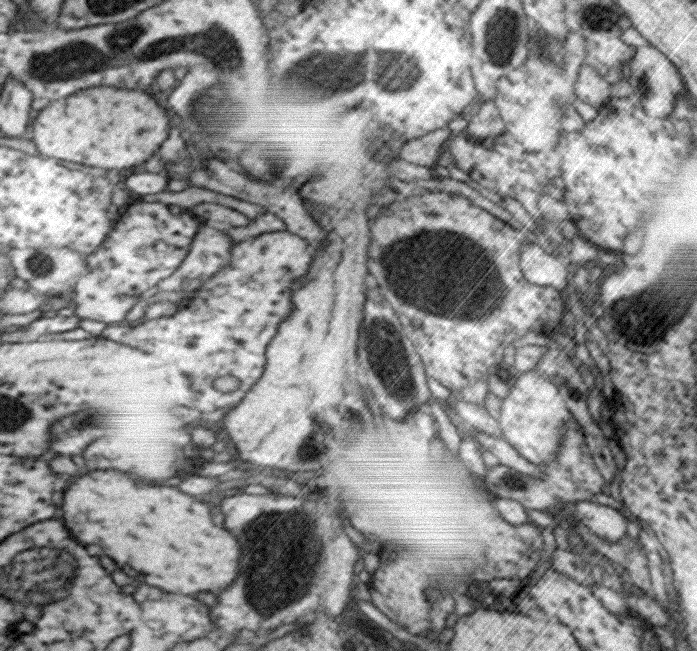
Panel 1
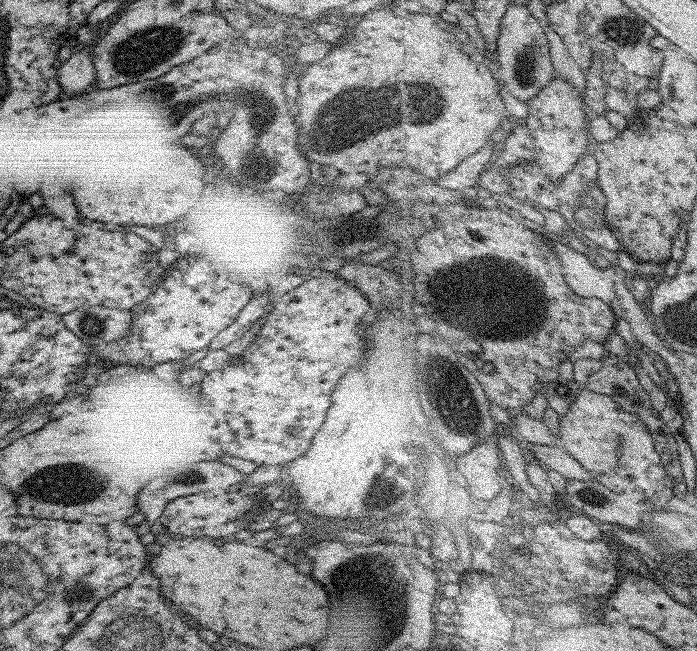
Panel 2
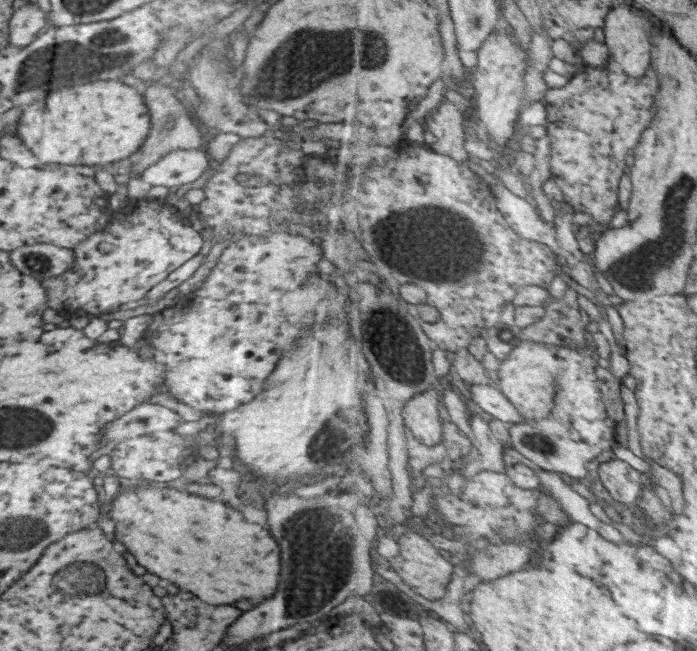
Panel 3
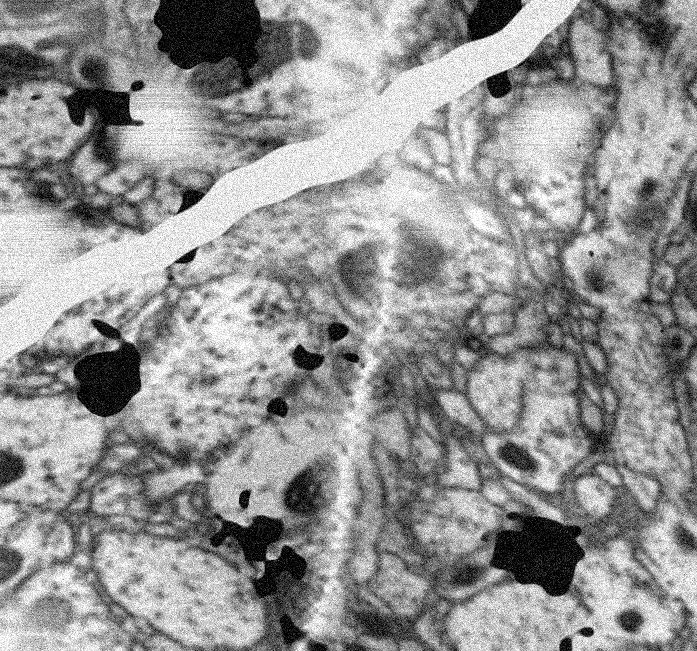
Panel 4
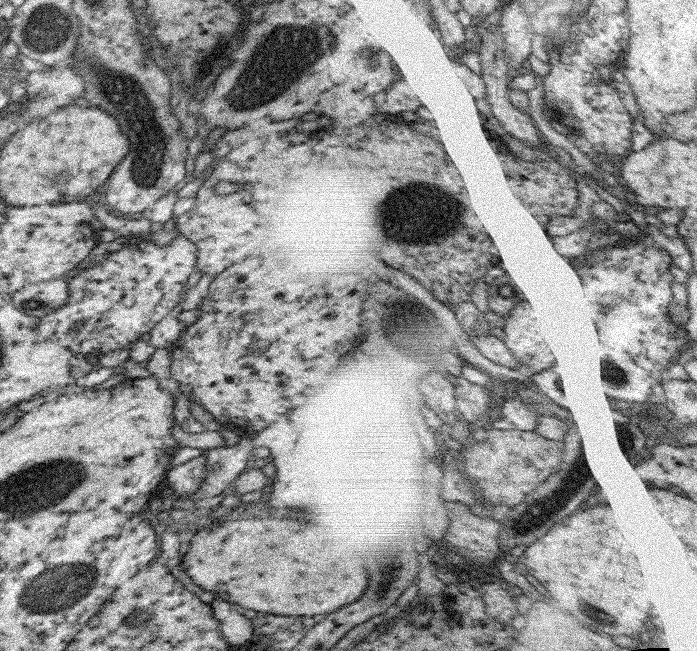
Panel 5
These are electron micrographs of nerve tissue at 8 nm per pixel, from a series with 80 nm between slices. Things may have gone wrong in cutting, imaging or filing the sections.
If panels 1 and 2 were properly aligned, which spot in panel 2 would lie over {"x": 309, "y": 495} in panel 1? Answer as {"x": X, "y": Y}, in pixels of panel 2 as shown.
{"x": 387, "y": 533}

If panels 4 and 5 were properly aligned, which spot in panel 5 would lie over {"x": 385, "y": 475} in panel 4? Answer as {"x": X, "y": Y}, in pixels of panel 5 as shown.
{"x": 445, "y": 432}

